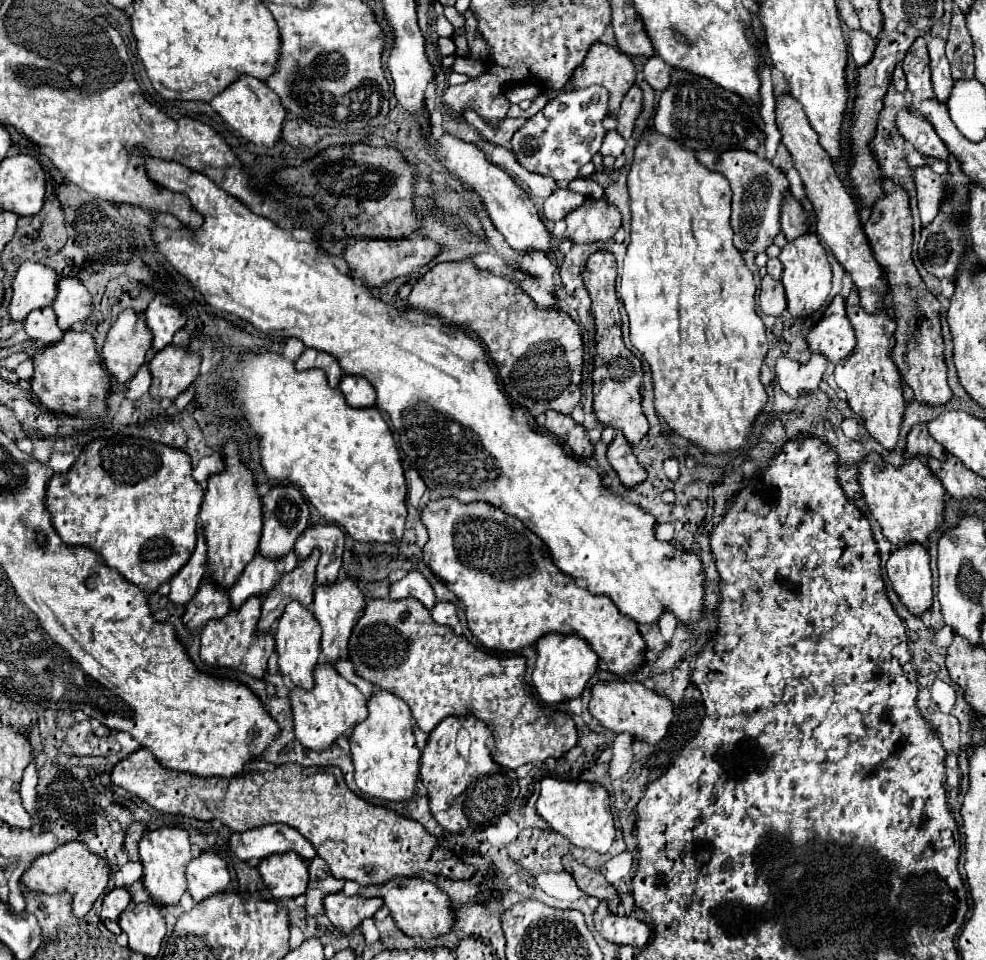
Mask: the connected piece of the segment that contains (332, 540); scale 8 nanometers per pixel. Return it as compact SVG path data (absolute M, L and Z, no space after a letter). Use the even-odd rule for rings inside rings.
M312 525L308 527L296 543L296 553L300 559L306 559L312 549L322 549L320 563L316 569L318 583L334 583L342 563L344 551L344 533L336 525Z

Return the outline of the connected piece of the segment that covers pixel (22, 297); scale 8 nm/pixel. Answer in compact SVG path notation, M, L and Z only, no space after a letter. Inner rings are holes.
M22 263L14 277L14 295L10 303L10 315L14 321L24 321L34 309L42 309L54 303L58 291L58 273L42 263Z

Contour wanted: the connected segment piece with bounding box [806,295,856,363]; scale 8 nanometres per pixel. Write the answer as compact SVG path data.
M836 295L832 299L824 311L824 317L810 329L806 339L812 353L820 353L832 363L838 363L852 353L856 337L848 321L842 295Z

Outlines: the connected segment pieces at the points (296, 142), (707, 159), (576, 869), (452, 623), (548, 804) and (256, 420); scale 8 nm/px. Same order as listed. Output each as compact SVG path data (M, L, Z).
M294 119L294 121L284 123L282 139L290 143L292 147L312 147L320 141L320 135L318 135L318 129L310 125L308 121Z
M746 149L732 151L696 151L698 161L710 171L722 173L732 187L732 229L734 229L734 245L740 253L752 251L754 255L766 251L772 245L774 237L780 233L780 209L782 199L788 191L788 181L784 171L774 167L768 159L758 153Z
M564 857L564 867L572 873L572 877L576 879L576 883L578 883L578 887L582 891L586 891L588 895L594 895L594 897L606 901L612 911L618 907L620 897L618 897L616 889L606 883L606 879L602 877L600 871L588 869L588 867L584 867L580 863L574 863L574 861L568 861L566 857Z
M438 601L436 607L430 611L432 619L440 625L448 625L448 627L456 627L458 625L458 617L456 617L456 607L450 601Z
M544 777L540 797L536 801L538 815L560 835L568 837L576 847L590 849L596 853L606 853L616 837L614 817L610 809L610 795L598 783L586 781L562 781Z
M230 353L226 363L226 367L216 369L216 373L222 375L218 383L224 385L230 377L234 379L236 389L232 389L232 397L242 403L248 423L260 435L260 455L266 475L296 485L328 523L342 525L354 541L392 543L402 539L408 515L404 469L394 437L380 411L376 407L352 409L346 405L340 389L328 387L328 379L322 369L296 371L290 359L276 353L250 353L242 357Z

